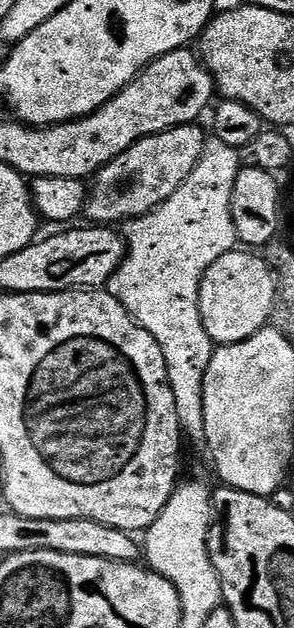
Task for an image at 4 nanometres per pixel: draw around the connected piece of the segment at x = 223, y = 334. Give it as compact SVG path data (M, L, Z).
M234 251L215 259L211 267L201 276L201 290L199 291L199 311L203 319L203 327L207 327L207 335L214 346L239 343L243 339L251 339L261 329L270 324L273 315L273 304L277 298L277 282L275 274L269 267L264 256L257 257L253 251Z

